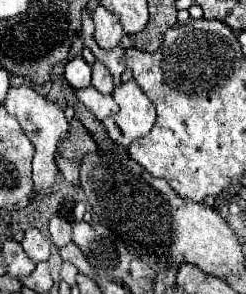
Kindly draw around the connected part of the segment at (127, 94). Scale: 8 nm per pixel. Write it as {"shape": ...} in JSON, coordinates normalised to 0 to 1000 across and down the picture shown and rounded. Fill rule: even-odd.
{"shape":[[[553,276],[480,289],[455,330],[488,357],[488,378],[455,398],[431,398],[431,412],[415,418],[463,480],[520,500],[545,473],[610,452],[634,412],[634,378],[585,310],[553,289]]]}

